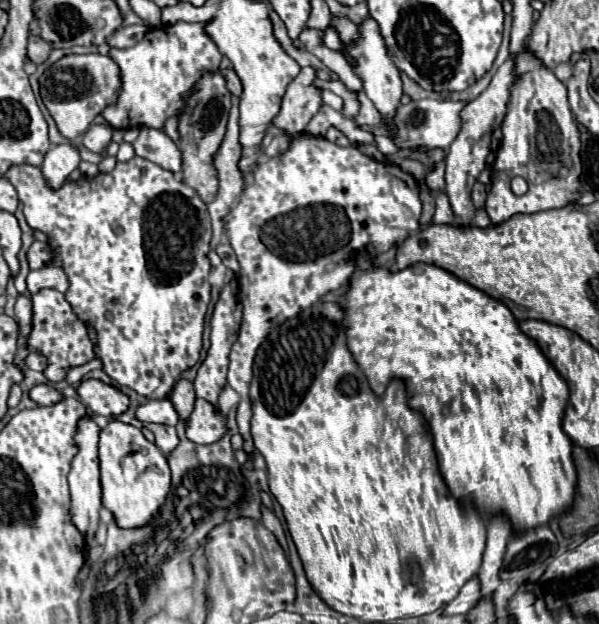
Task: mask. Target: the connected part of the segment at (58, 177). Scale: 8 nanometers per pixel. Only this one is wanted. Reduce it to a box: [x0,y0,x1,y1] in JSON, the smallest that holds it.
[42,143,80,189]

